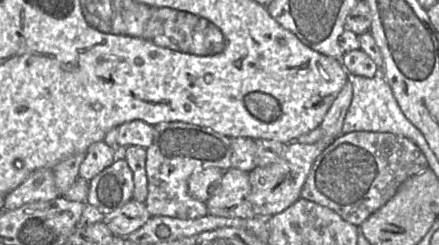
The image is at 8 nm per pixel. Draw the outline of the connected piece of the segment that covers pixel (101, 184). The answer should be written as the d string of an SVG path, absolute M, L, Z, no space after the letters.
M119 155L110 166L89 181L87 203L110 217L132 199L133 191L133 172Z

